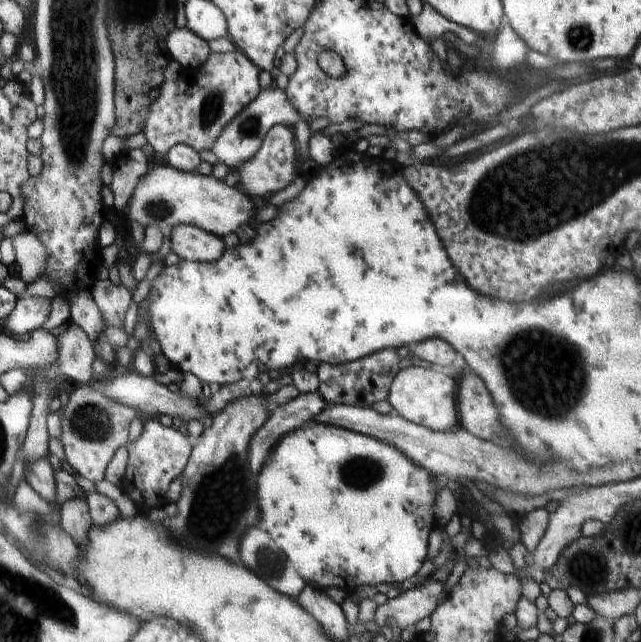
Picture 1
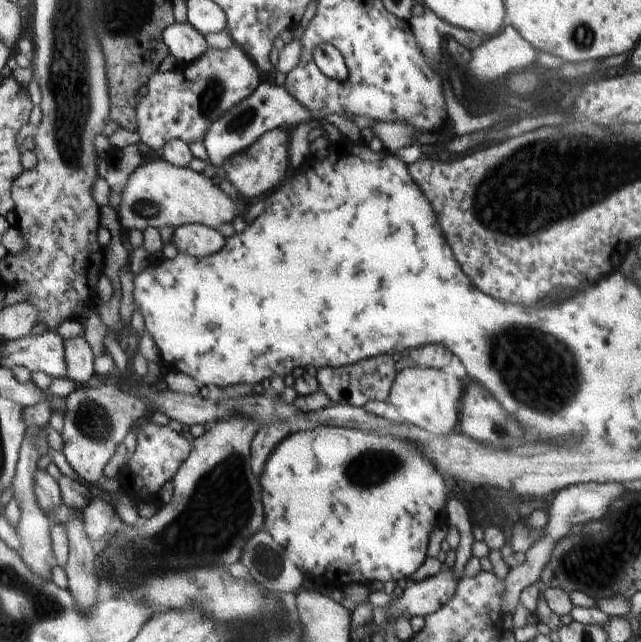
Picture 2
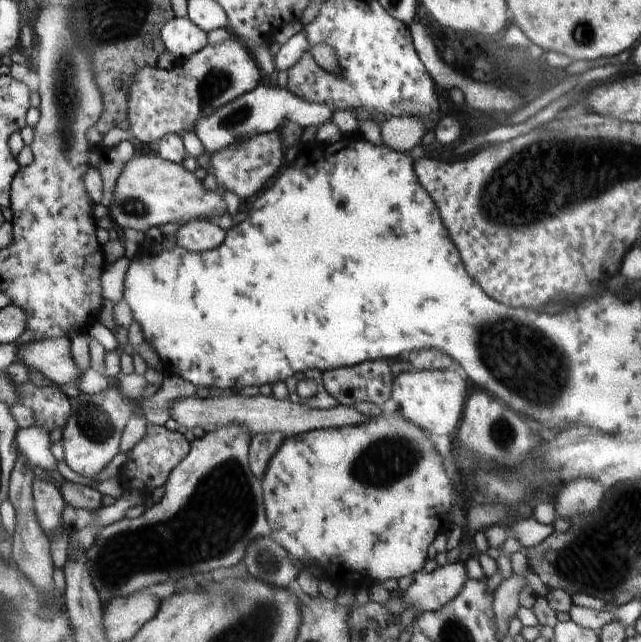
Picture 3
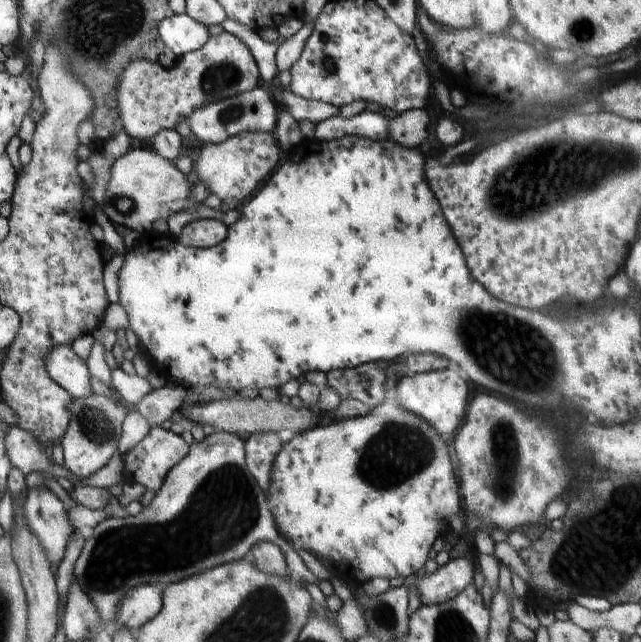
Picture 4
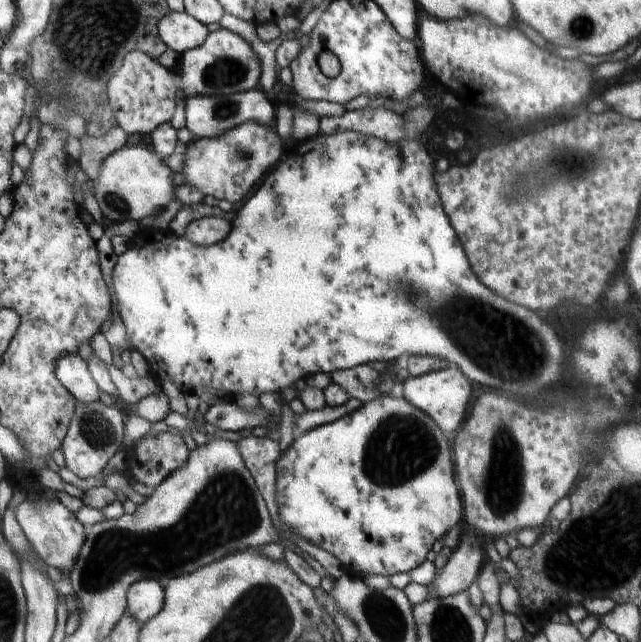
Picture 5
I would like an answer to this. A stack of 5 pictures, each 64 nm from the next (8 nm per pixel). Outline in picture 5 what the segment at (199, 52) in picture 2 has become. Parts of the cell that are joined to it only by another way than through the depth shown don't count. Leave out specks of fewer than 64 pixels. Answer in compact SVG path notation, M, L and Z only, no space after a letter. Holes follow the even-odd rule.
M172 12L161 24L162 38L166 44L185 56L189 50L201 47L208 38L208 30L202 21L186 12Z

